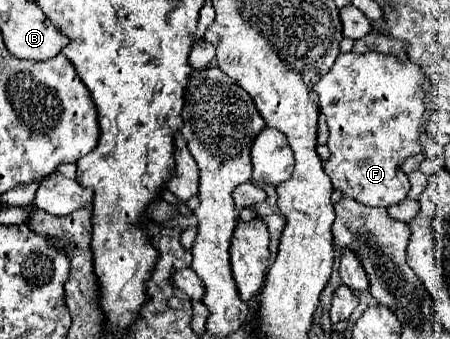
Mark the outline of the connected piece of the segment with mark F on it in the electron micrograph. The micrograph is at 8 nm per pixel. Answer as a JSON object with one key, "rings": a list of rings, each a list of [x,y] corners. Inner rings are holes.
{"rings":[[[340,53],[332,69],[322,75],[322,79],[314,85],[314,91],[320,95],[320,113],[326,115],[326,123],[330,129],[328,149],[332,153],[330,161],[324,163],[326,175],[332,179],[334,189],[342,191],[346,197],[352,197],[360,203],[374,207],[388,207],[400,203],[408,195],[408,179],[402,173],[402,163],[422,153],[422,145],[418,141],[420,129],[424,127],[426,113],[426,91],[424,91],[426,73],[420,65],[410,59],[402,61],[392,53],[374,53],[366,55],[356,53]]]}

